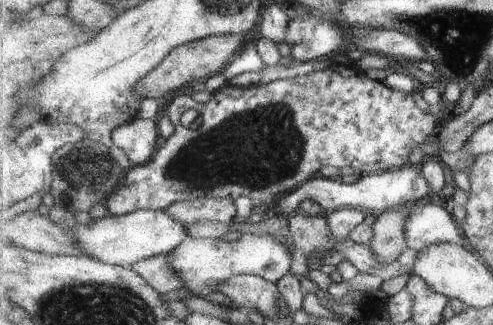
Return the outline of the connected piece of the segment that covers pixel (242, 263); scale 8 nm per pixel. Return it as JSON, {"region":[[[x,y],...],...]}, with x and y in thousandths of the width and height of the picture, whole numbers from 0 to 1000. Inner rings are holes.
{"region":[[[493,720],[487,735],[467,745],[452,735],[389,735],[381,729],[345,785],[345,815],[379,871],[391,908],[410,914],[442,889],[444,871],[491,843],[533,852],[560,871],[592,828],[592,766],[556,720]]]}

